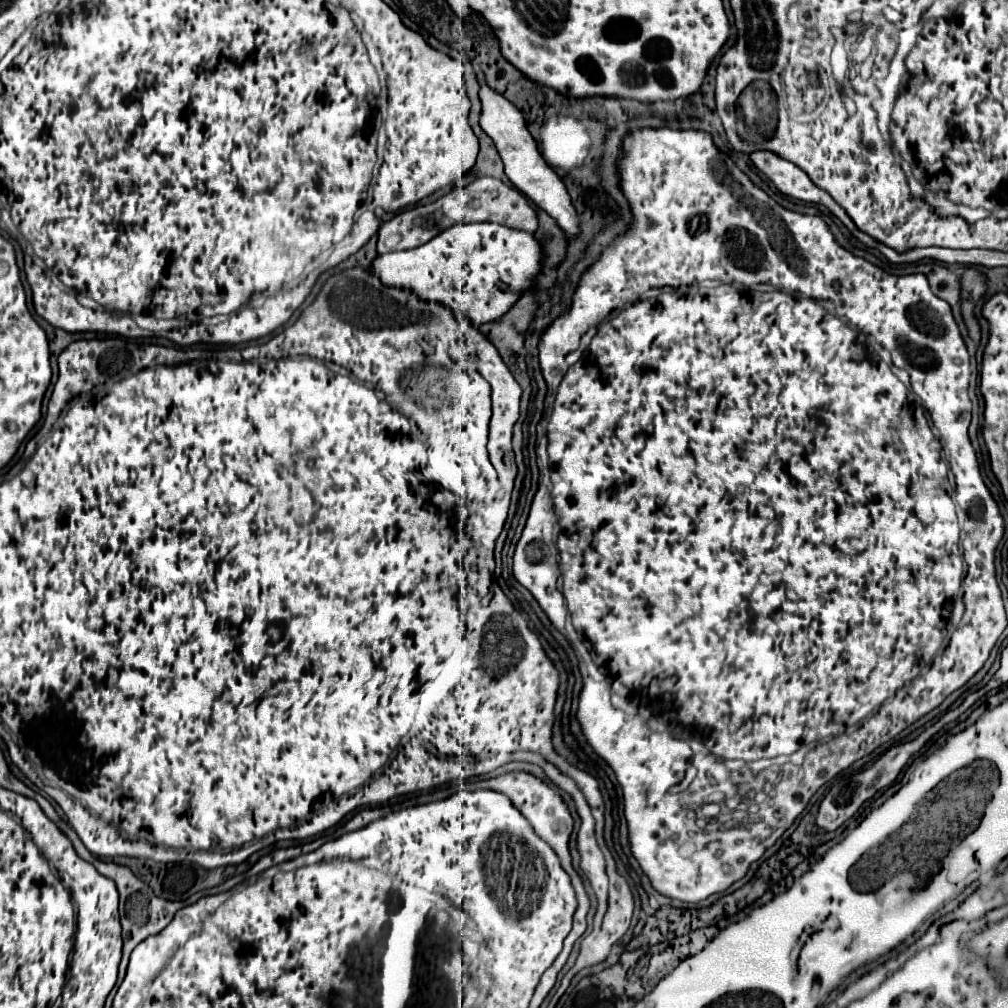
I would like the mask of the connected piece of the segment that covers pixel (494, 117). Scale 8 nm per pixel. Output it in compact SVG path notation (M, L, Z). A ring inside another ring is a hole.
M477 71L477 79L479 79L479 99L481 99L479 125L493 139L493 143L495 143L495 147L497 147L497 151L499 151L503 163L505 163L505 175L535 205L539 205L543 211L547 211L559 223L559 227L565 233L569 233L571 237L577 237L581 233L581 225L579 225L577 211L575 211L575 207L571 203L571 197L567 193L567 187L559 179L559 175L541 157L541 153L537 149L537 143L533 141L533 137L529 135L529 131L525 127L523 115L519 113L519 109L513 103L509 103L503 95L493 91L485 83L485 77L483 77L481 71Z

